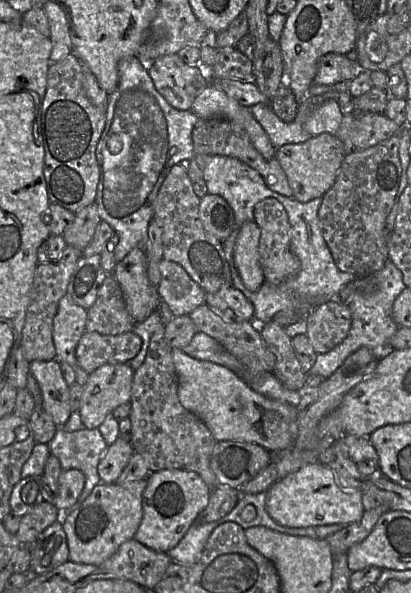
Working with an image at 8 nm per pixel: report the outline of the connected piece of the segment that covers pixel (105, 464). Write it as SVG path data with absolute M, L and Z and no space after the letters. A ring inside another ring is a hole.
M118 437L113 444L108 445L98 464L98 474L101 482L106 484L116 483L135 452L130 440L122 437Z

